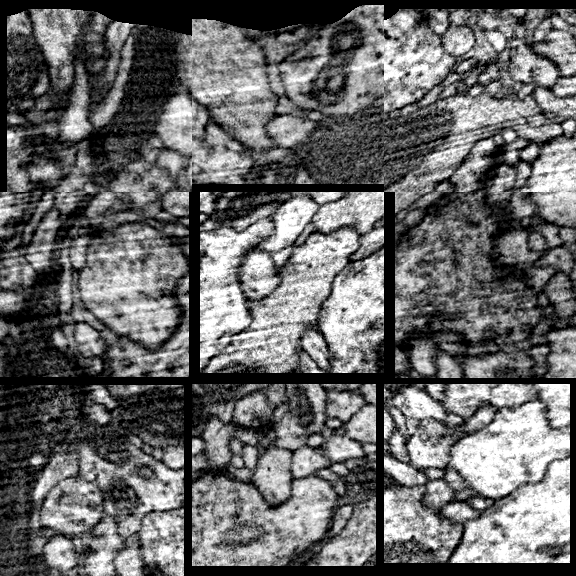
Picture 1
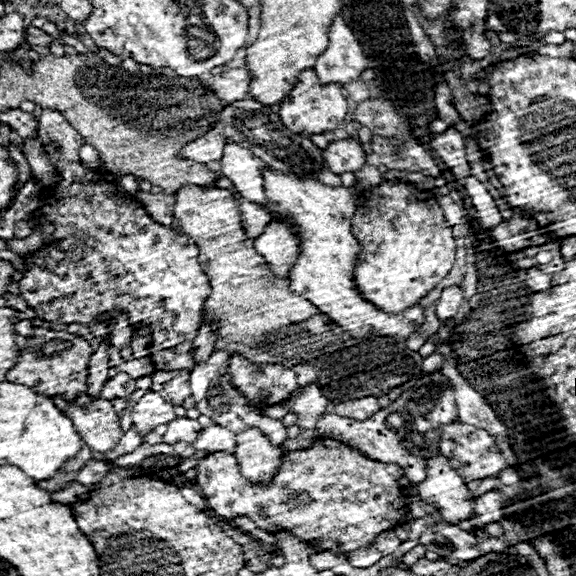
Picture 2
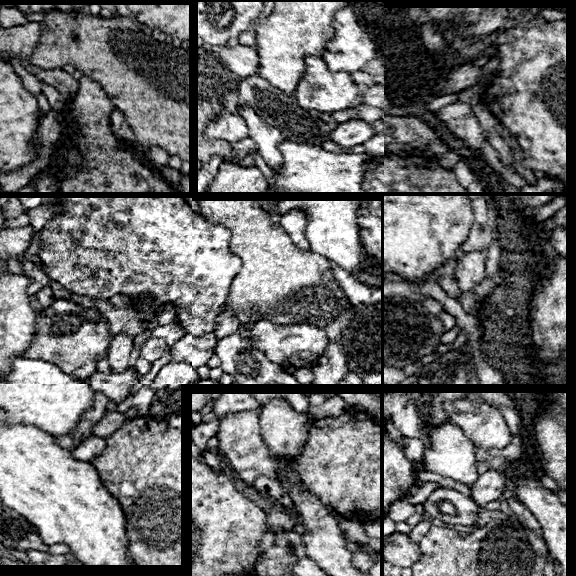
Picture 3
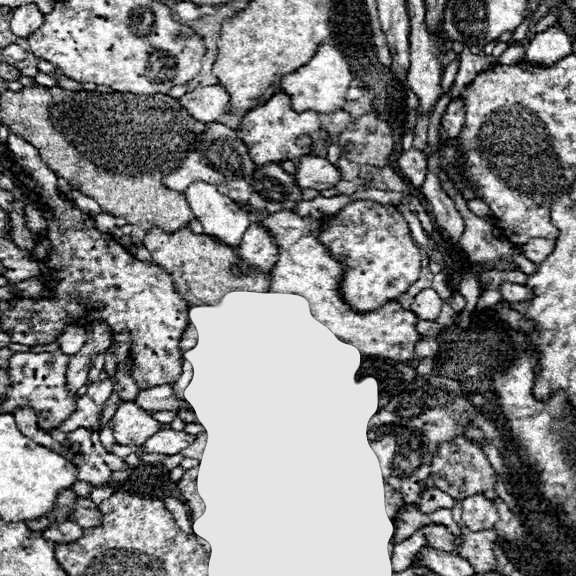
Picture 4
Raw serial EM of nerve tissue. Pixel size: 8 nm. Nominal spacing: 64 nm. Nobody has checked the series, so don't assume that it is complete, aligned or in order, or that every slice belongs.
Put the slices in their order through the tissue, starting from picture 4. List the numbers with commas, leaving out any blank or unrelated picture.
4, 1, 2, 3

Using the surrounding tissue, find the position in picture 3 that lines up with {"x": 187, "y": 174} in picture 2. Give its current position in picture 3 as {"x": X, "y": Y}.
{"x": 221, "y": 152}

